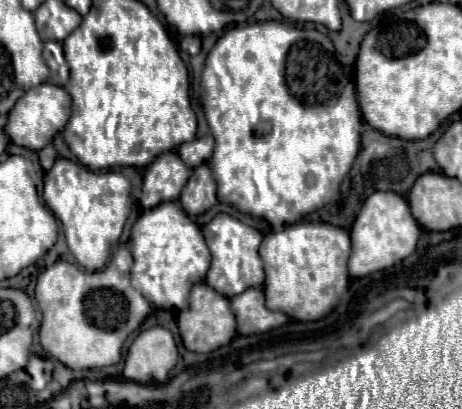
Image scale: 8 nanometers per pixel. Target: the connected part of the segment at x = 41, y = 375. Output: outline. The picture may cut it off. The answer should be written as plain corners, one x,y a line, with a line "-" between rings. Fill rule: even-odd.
30,356
26,372
32,378
32,388
42,390
52,378
52,362
44,360
44,358
38,358
38,356

